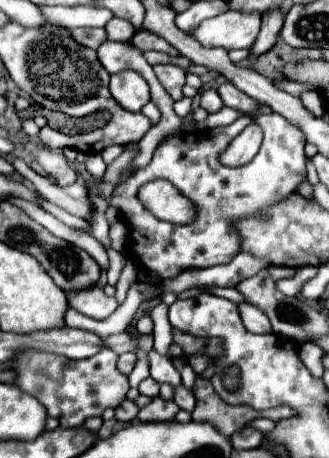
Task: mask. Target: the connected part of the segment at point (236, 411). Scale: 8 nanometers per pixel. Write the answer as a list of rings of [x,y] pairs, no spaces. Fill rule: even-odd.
[[[203,377],[195,379],[193,393],[197,399],[197,405],[193,409],[193,419],[209,421],[215,427],[219,427],[219,431],[223,431],[225,435],[233,435],[235,431],[243,429],[247,423],[251,423],[253,419],[259,419],[259,417],[269,417],[269,419],[279,421],[279,419],[287,419],[287,417],[295,415],[295,411],[291,407],[255,411],[253,407],[247,407],[247,405],[227,405],[215,393],[215,389],[211,387],[211,381],[203,379]]]

